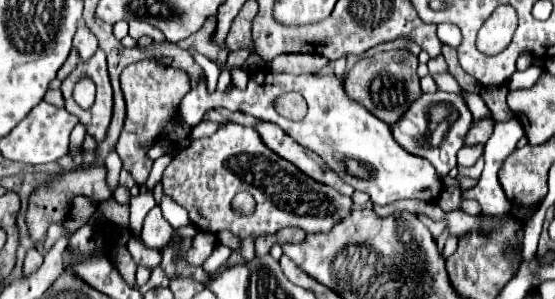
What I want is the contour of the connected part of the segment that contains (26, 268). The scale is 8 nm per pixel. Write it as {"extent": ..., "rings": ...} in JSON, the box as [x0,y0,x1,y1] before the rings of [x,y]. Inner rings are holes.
{"extent":[22,248,40,278],"rings":[[[30,248],[28,254],[26,254],[26,260],[24,260],[24,266],[22,266],[22,276],[28,278],[32,272],[38,270],[38,264],[40,264],[40,262],[36,260],[36,250]]]}

